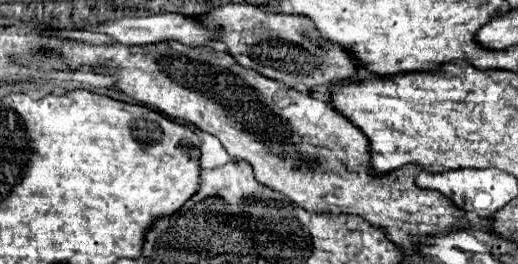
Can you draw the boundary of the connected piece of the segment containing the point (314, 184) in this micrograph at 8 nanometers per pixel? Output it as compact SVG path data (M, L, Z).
M65 42L65 44L61 44L61 46L47 48L47 52L55 54L55 56L61 56L61 58L67 62L67 66L71 66L71 68L79 68L79 66L89 66L91 70L101 68L103 74L109 74L109 76L113 78L113 88L119 90L121 94L133 98L135 103L145 104L145 106L149 106L149 108L155 108L155 110L159 110L161 114L173 118L173 120L175 120L175 118L187 120L187 122L195 124L199 130L213 134L213 136L219 138L219 142L225 146L225 150L229 152L229 156L233 156L233 158L237 158L237 160L247 160L247 162L253 166L255 178L257 178L261 184L265 184L265 186L271 188L271 190L277 190L277 192L285 194L289 200L293 200L297 206L305 208L307 212L321 212L321 214L355 214L355 216L361 216L361 218L365 218L371 226L377 226L377 228L385 230L385 234L389 236L389 240L391 240L393 244L397 244L397 246L401 244L401 246L405 246L405 248L413 246L417 236L423 238L423 236L427 236L427 234L431 234L431 232L447 230L447 228L449 228L449 230L459 230L459 228L455 226L455 222L463 220L461 210L455 208L455 206L449 202L449 198L445 198L443 194L433 192L433 190L421 190L421 188L417 188L417 186L415 186L417 168L415 168L413 164L409 164L409 166L405 166L405 168L399 168L399 170L395 170L395 172L391 172L391 174L385 174L385 176L371 176L371 174L367 172L369 142L367 142L367 138L361 134L359 128L355 128L353 124L349 124L349 120L345 120L345 118L343 118L337 110L333 110L327 102L321 102L321 100L317 100L317 98L313 98L313 96L301 94L301 92L293 90L293 88L285 88L285 86L279 84L277 80L269 80L269 78L265 78L265 76L261 76L259 72L253 72L253 70L249 70L249 68L241 68L241 66L233 60L233 56L227 54L227 52L217 52L217 50L209 48L209 46L185 46L185 44L181 44L181 42L159 42L159 44L147 44L147 46L123 46L123 44L89 46L89 44L79 44L79 42Z

